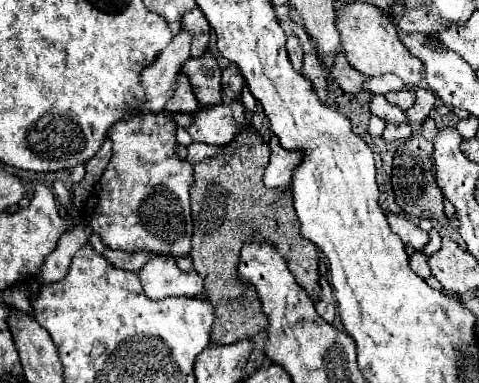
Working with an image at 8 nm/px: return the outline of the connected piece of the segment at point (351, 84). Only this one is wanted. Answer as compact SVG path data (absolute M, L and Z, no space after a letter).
M342 51L336 53L334 57L334 65L330 69L330 79L338 83L338 87L346 93L358 93L362 91L362 81L366 79L360 71L352 69L344 57Z

